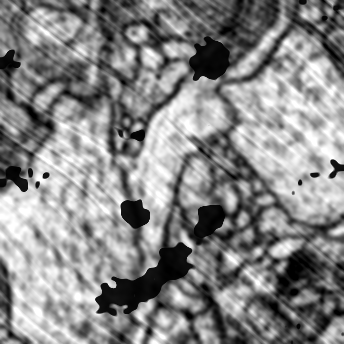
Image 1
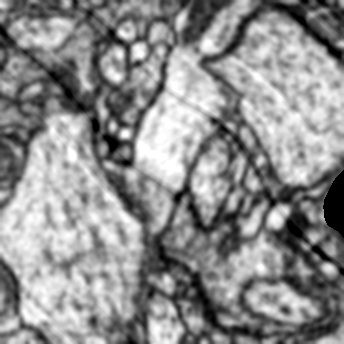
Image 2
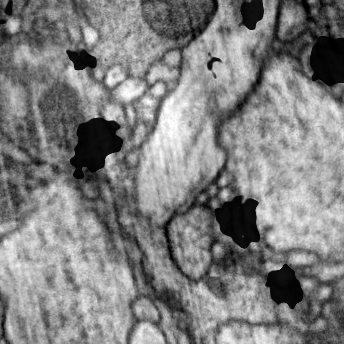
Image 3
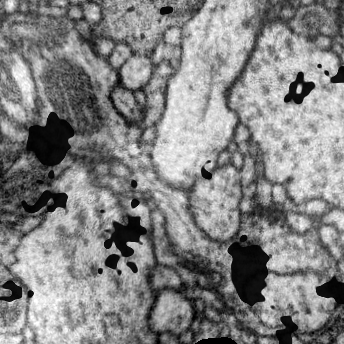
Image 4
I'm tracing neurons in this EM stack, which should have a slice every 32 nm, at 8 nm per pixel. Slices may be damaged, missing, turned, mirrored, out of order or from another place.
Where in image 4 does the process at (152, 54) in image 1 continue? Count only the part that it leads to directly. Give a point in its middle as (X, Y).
(139, 70)

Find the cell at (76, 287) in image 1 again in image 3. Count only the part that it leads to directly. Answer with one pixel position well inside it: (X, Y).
(67, 290)

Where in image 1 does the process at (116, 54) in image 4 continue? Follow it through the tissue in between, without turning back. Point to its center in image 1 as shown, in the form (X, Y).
(138, 33)

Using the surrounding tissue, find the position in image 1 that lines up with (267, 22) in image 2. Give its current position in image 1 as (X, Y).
(297, 39)

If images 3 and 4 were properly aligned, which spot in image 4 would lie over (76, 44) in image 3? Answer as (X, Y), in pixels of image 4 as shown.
(75, 19)

